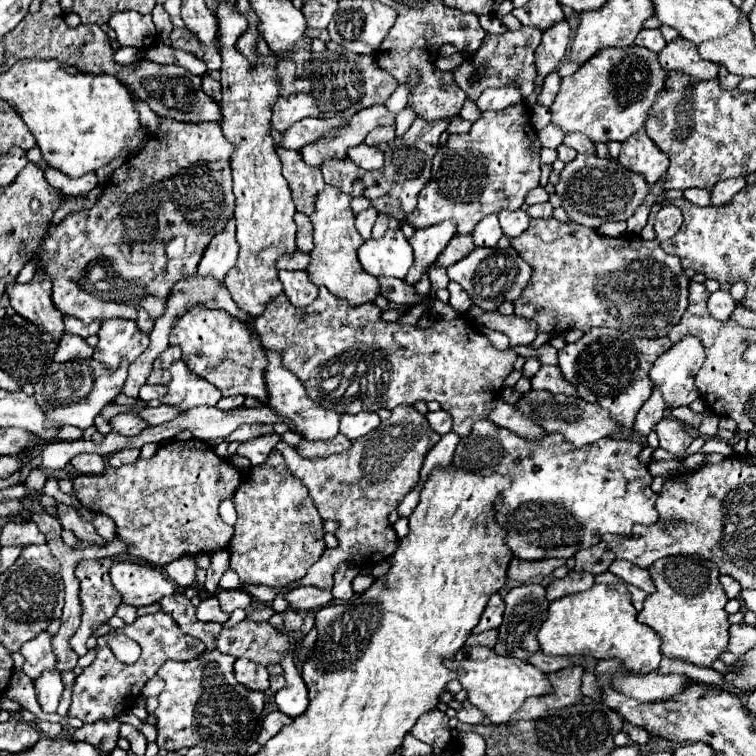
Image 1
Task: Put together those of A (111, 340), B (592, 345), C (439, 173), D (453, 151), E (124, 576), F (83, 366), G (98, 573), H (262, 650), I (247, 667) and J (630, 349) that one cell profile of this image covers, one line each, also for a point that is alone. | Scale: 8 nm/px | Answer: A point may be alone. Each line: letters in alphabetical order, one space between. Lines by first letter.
A
B J
C D
E
F
G
H
I

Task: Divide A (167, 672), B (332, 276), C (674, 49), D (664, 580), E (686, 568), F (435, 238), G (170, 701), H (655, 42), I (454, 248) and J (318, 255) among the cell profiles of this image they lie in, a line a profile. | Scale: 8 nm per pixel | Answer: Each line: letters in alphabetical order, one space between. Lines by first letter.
A G
B J
C
D E
F
H
I

